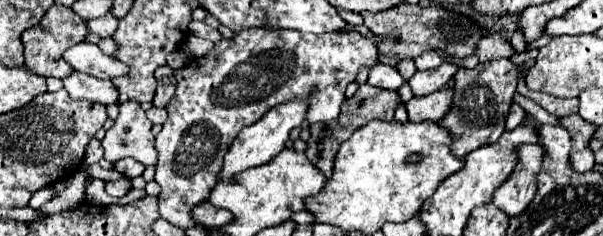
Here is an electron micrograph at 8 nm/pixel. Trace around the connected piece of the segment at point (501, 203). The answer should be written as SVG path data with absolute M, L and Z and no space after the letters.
M521 144L515 148L517 166L509 176L509 182L497 190L493 204L501 208L507 216L519 214L533 200L537 190L537 174L541 170L545 148L543 144Z

